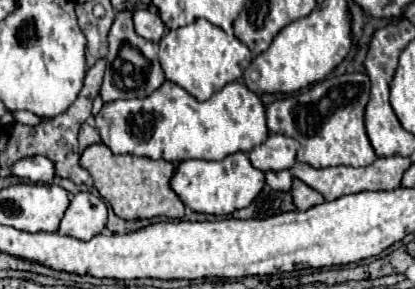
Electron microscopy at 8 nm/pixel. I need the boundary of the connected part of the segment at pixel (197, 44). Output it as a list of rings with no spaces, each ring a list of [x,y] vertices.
[[[200,18],[188,26],[170,30],[160,40],[160,64],[166,80],[182,86],[198,100],[208,100],[226,84],[242,78],[244,70],[252,62],[252,52],[238,38],[230,38],[222,28]]]

